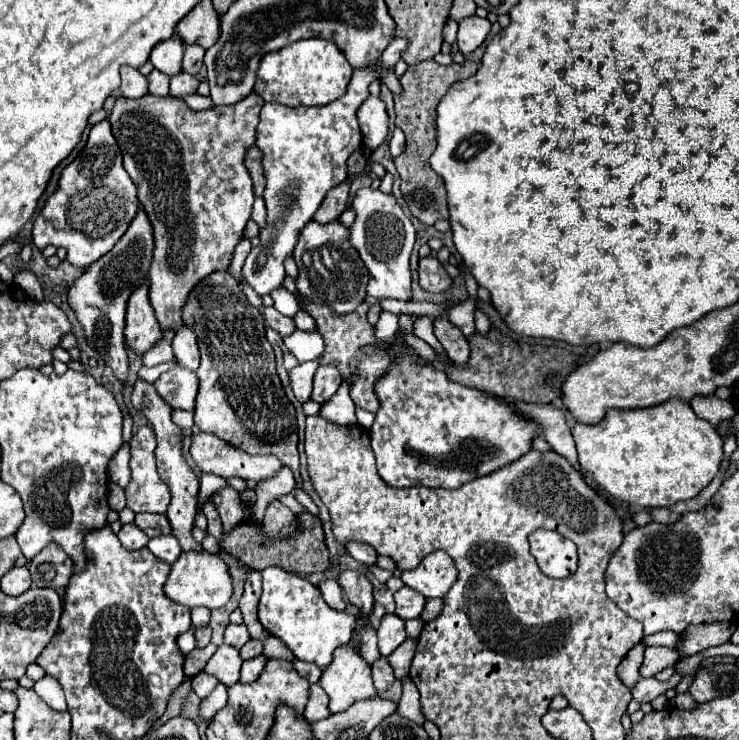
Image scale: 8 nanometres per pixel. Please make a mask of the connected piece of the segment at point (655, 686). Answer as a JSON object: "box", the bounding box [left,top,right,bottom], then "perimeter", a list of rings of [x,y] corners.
{"box":[631,672,683,702],"perimeter":[[[675,672],[669,682],[660,682],[655,678],[641,678],[631,688],[631,694],[633,694],[633,698],[637,702],[647,702],[647,700],[653,700],[655,696],[663,694],[669,688],[677,688],[677,684],[681,682],[681,678],[683,678],[683,674],[679,674],[679,672]]]}

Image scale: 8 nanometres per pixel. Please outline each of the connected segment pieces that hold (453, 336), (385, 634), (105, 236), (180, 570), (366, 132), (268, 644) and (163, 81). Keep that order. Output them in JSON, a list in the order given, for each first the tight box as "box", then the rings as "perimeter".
[{"box":[435,318,469,362],"perimeter":[[[437,318],[435,320],[435,336],[441,342],[441,346],[445,348],[447,356],[453,358],[455,362],[465,362],[465,358],[469,358],[467,338],[447,318]]]},{"box":[377,614,407,658],"perimeter":[[[385,614],[377,628],[377,638],[379,638],[377,646],[379,646],[381,656],[385,658],[391,656],[393,650],[407,638],[405,622],[397,614]]]},{"box":[33,120,139,266],"perimeter":[[[107,120],[95,124],[83,152],[61,170],[57,190],[47,198],[33,224],[33,244],[43,250],[53,244],[67,248],[67,260],[73,266],[91,266],[107,254],[125,234],[139,210],[137,188],[123,170],[117,140]]]},{"box":[165,550,233,610],"perimeter":[[[205,550],[201,552],[183,552],[177,562],[171,564],[171,574],[165,584],[165,594],[183,606],[195,608],[195,606],[205,606],[209,610],[223,608],[229,598],[233,596],[233,578],[229,574],[227,564],[219,558],[219,554],[209,554]]]},{"box":[357,96,389,150],"perimeter":[[[369,96],[369,100],[365,100],[365,104],[359,108],[357,116],[363,134],[363,144],[369,150],[377,150],[389,134],[389,116],[385,110],[385,102],[377,96]]]},{"box":[263,636,293,662],"perimeter":[[[269,636],[269,640],[265,640],[263,644],[265,644],[263,654],[265,654],[267,658],[285,658],[285,660],[289,660],[289,662],[293,660],[293,654],[289,654],[289,648],[285,648],[285,644],[279,642],[277,638],[271,638],[271,636]]]},{"box":[147,70,171,98],"perimeter":[[[153,70],[153,72],[147,76],[147,80],[149,80],[149,94],[153,94],[153,96],[163,96],[163,98],[171,96],[171,94],[169,94],[169,76],[161,74],[159,70]]]}]

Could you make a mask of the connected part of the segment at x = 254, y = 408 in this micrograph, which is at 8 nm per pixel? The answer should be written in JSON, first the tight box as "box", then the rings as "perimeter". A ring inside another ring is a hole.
{"box":[183,272,299,474],"perimeter":[[[213,272],[191,290],[183,306],[183,326],[195,330],[201,352],[195,424],[201,432],[215,434],[249,454],[277,456],[297,474],[299,452],[295,408],[287,400],[277,376],[273,346],[265,338],[263,314],[243,298],[237,286],[239,282],[227,272]],[[203,378],[213,380],[207,384],[207,398],[203,394]]]}

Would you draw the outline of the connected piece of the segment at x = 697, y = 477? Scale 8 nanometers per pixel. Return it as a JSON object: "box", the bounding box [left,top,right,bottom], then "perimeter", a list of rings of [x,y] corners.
{"box":[571,400,723,508],"perimeter":[[[667,400],[665,404],[639,410],[611,408],[599,424],[589,426],[577,422],[571,434],[577,444],[581,468],[615,500],[645,508],[669,508],[681,500],[695,498],[713,480],[723,458],[723,442],[717,430],[709,422],[697,418],[685,400]]]}

